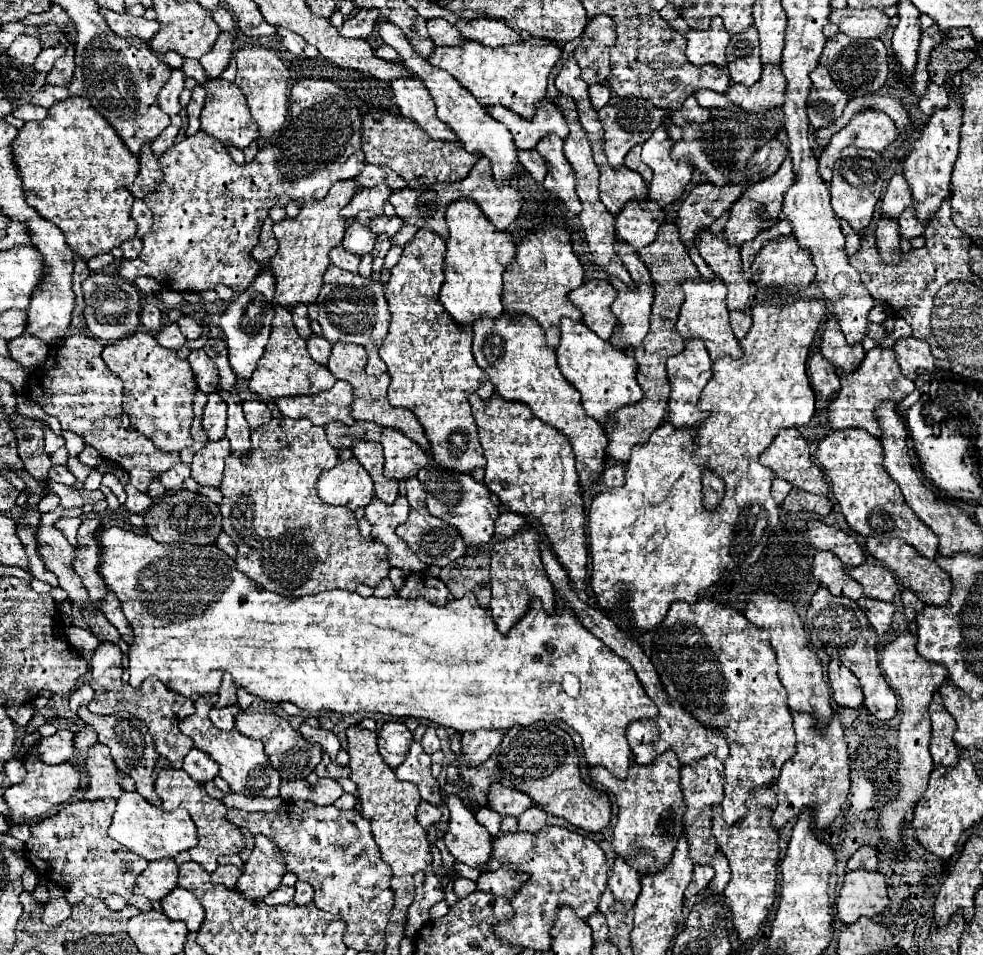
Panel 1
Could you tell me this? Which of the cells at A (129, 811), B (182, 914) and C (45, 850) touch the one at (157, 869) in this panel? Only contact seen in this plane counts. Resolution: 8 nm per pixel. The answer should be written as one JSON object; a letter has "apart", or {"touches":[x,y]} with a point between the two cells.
{"A":{"touches":[161,859]},"B":{"touches":[168,893]},"C":{"touches":[135,885]}}

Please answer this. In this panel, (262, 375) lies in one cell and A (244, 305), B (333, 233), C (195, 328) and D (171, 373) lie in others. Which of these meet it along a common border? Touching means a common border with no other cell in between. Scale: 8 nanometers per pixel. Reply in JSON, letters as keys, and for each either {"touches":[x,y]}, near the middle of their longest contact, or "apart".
{"A":{"touches":[266,342]},"B":{"touches":[282,306]},"C":"apart","D":"apart"}

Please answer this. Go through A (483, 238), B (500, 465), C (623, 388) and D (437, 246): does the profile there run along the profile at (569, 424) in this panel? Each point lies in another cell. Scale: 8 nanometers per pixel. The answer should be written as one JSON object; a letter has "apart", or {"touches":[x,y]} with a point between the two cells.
{"A":{"touches":[488,316]},"B":{"touches":[550,425]},"C":{"touches":[576,389]},"D":{"touches":[477,363]}}

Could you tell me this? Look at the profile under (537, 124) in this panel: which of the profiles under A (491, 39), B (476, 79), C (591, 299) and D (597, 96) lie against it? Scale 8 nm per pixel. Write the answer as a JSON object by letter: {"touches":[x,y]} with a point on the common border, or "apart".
{"A":"apart","B":{"touches":[517,113]},"C":"apart","D":"apart"}

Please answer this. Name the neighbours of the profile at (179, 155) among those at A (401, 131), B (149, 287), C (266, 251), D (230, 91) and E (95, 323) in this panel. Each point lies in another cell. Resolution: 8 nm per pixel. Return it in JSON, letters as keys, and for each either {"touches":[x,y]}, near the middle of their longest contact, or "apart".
{"A":{"touches":[360,143]},"B":{"touches":[150,277]},"C":{"touches":[257,243]},"D":{"touches":[214,137]},"E":{"touches":[125,278]}}

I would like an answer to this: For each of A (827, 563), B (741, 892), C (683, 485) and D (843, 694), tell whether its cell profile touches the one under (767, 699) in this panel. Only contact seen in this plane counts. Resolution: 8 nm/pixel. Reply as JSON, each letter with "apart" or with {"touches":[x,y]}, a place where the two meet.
{"A":"apart","B":{"touches":[745,804]},"C":{"touches":[675,601]},"D":"apart"}

